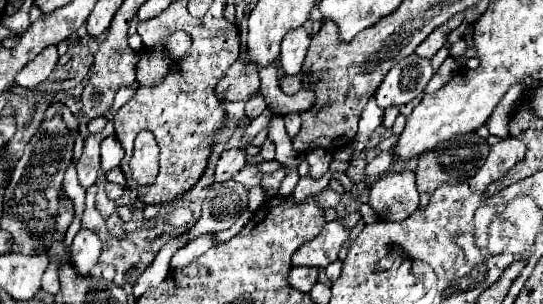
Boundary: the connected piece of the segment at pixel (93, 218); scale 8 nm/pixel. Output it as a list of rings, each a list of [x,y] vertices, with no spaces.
[[[97,184],[92,185],[86,190],[84,214],[80,218],[80,226],[86,228],[86,230],[90,230],[90,232],[96,232],[96,236],[102,240],[102,248],[108,248],[108,236],[110,236],[110,232],[106,228],[106,220],[96,210],[95,195],[97,190]]]

